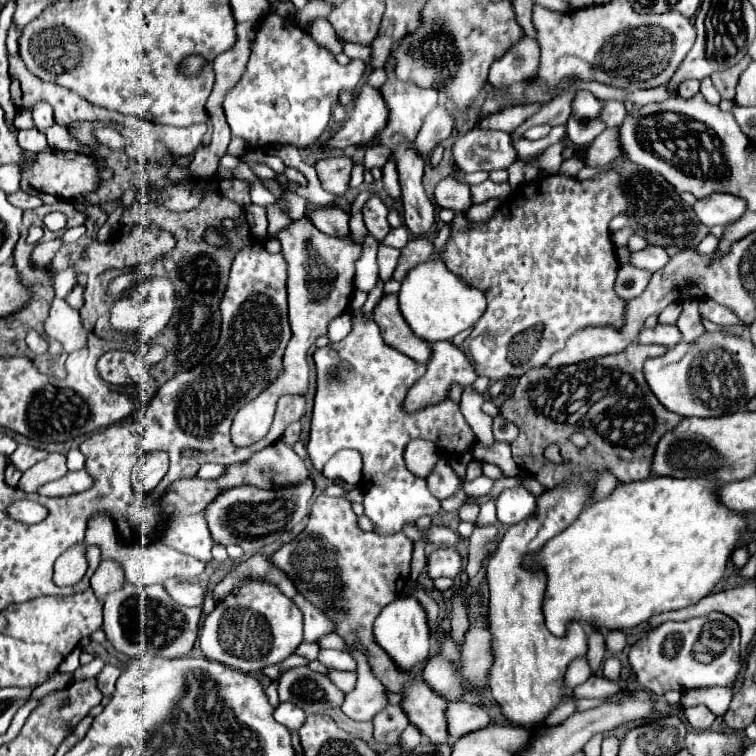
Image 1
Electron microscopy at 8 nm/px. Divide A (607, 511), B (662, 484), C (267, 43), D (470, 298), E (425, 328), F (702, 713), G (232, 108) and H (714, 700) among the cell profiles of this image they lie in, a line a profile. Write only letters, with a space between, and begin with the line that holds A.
A B
C G
D E
F
H

